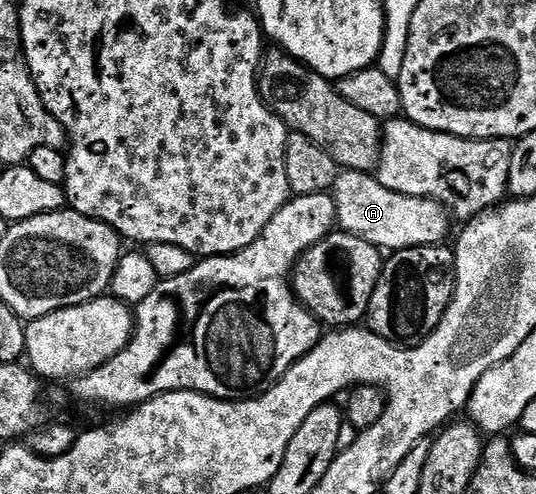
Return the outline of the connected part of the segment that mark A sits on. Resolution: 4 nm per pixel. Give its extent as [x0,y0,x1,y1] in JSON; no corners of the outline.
[331,170,451,252]

